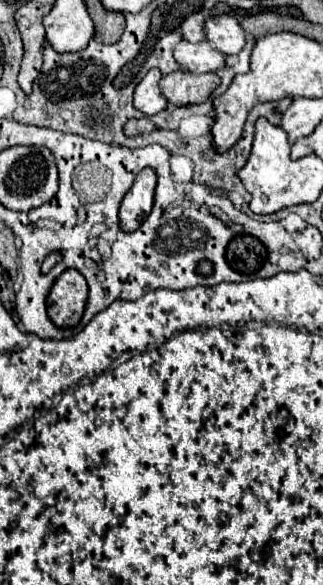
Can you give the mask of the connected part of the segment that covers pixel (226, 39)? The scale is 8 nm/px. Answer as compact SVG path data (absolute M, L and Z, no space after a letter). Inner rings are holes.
M212 16L204 24L206 40L224 56L238 54L246 44L246 34L234 16Z

